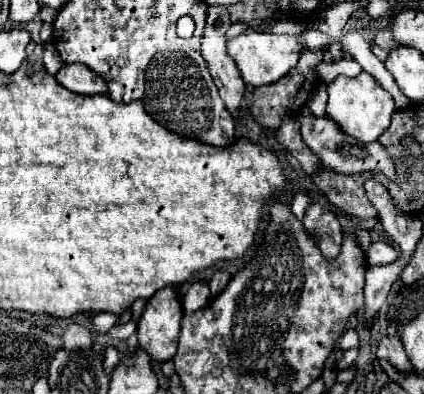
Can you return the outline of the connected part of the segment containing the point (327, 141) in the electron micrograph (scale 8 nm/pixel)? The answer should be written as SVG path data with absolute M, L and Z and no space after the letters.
M303 109L299 115L297 115L299 123L301 123L301 135L303 135L303 141L313 149L313 153L317 153L317 157L325 163L325 167L333 169L333 171L339 171L339 173L365 173L365 171L381 171L385 173L389 179L397 179L397 173L395 173L395 163L393 159L389 157L387 149L379 143L379 141L373 141L373 143L361 143L349 135L341 135L341 131L337 131L335 123L329 123L329 119L321 117L313 117L309 115L307 109Z

